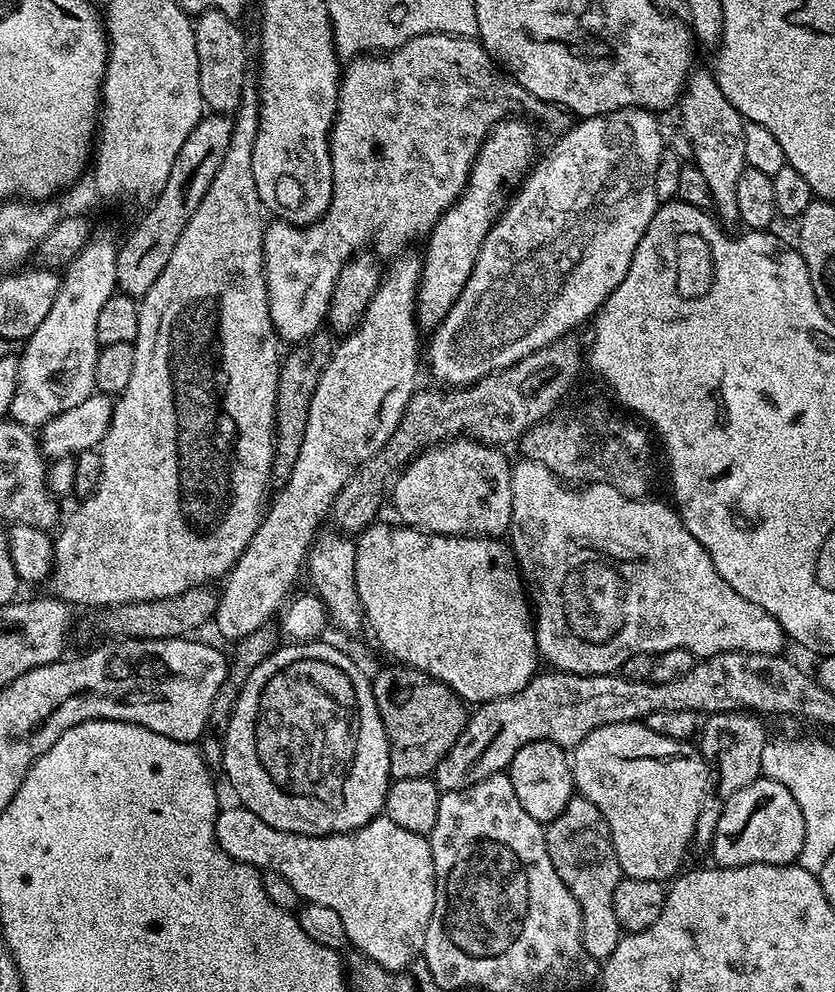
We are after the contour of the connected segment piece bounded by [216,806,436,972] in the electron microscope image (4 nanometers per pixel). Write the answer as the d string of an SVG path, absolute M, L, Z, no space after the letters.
M224 806L216 813L216 841L224 852L243 864L278 870L298 890L301 901L330 906L346 926L349 945L378 966L403 972L407 964L417 963L436 897L432 847L427 836L402 830L383 814L357 832L303 836L262 822L246 807L235 807Z

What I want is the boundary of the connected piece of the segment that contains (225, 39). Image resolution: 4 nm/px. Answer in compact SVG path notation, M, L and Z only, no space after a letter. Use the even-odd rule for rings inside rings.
M216 10L201 12L194 20L194 46L198 46L198 82L202 90L205 105L216 114L232 114L240 107L242 86L245 76L249 75L248 44L244 41L244 32L233 17Z

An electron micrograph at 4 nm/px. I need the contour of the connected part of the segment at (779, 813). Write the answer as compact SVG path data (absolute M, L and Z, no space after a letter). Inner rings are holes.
M761 778L750 782L750 786L742 786L738 794L724 803L710 855L721 868L737 868L747 864L794 864L802 854L805 834L802 810L794 794L790 794L782 782Z

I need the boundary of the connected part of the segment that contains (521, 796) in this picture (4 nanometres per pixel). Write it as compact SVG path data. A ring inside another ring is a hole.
M530 742L530 746L522 746L518 754L508 763L506 775L514 786L514 794L518 794L518 802L522 802L522 810L530 814L539 824L547 826L572 800L574 785L572 783L572 765L565 749L554 742Z

